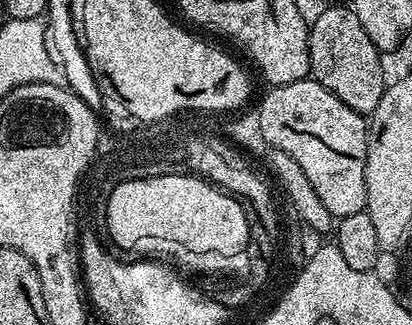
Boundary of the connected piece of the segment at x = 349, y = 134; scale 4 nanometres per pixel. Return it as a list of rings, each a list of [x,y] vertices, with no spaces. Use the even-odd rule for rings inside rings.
[[[309,77],[302,81],[294,81],[290,85],[272,87],[269,95],[260,103],[260,135],[268,142],[269,148],[277,147],[282,153],[290,153],[298,165],[302,165],[302,173],[306,173],[310,185],[314,185],[314,193],[322,200],[322,205],[330,209],[337,220],[345,219],[350,213],[365,210],[366,201],[366,149],[368,148],[368,125],[365,116],[360,115],[350,105],[342,105],[330,89],[318,85]]]

